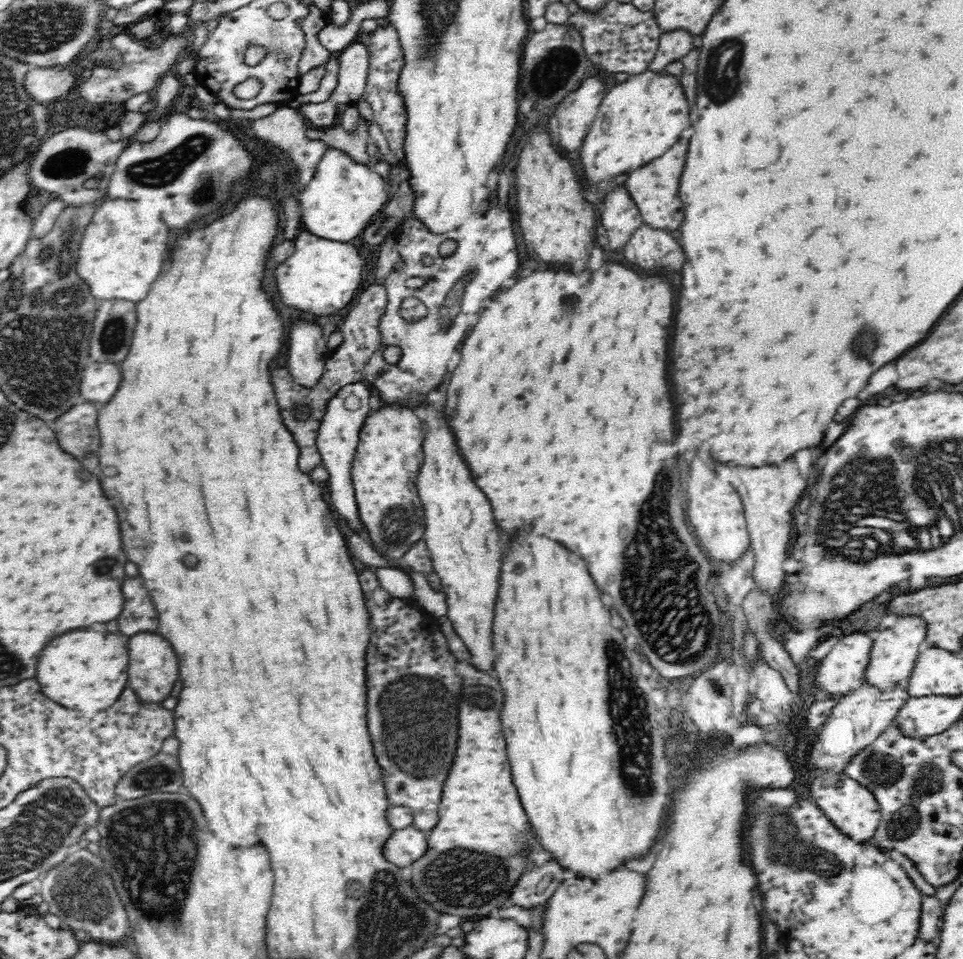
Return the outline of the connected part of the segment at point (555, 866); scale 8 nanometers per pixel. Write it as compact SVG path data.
M548 860L520 878L512 895L513 904L531 907L548 902L558 886L568 878L574 878L570 868L564 868L558 860Z

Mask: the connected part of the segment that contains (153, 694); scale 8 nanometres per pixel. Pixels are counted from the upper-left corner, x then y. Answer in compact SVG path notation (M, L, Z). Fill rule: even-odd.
M138 632L128 640L126 646L128 646L128 654L130 654L128 680L132 682L132 688L138 692L138 696L146 702L160 702L160 700L168 698L168 692L172 690L174 682L178 680L178 658L176 658L170 642L158 634Z

